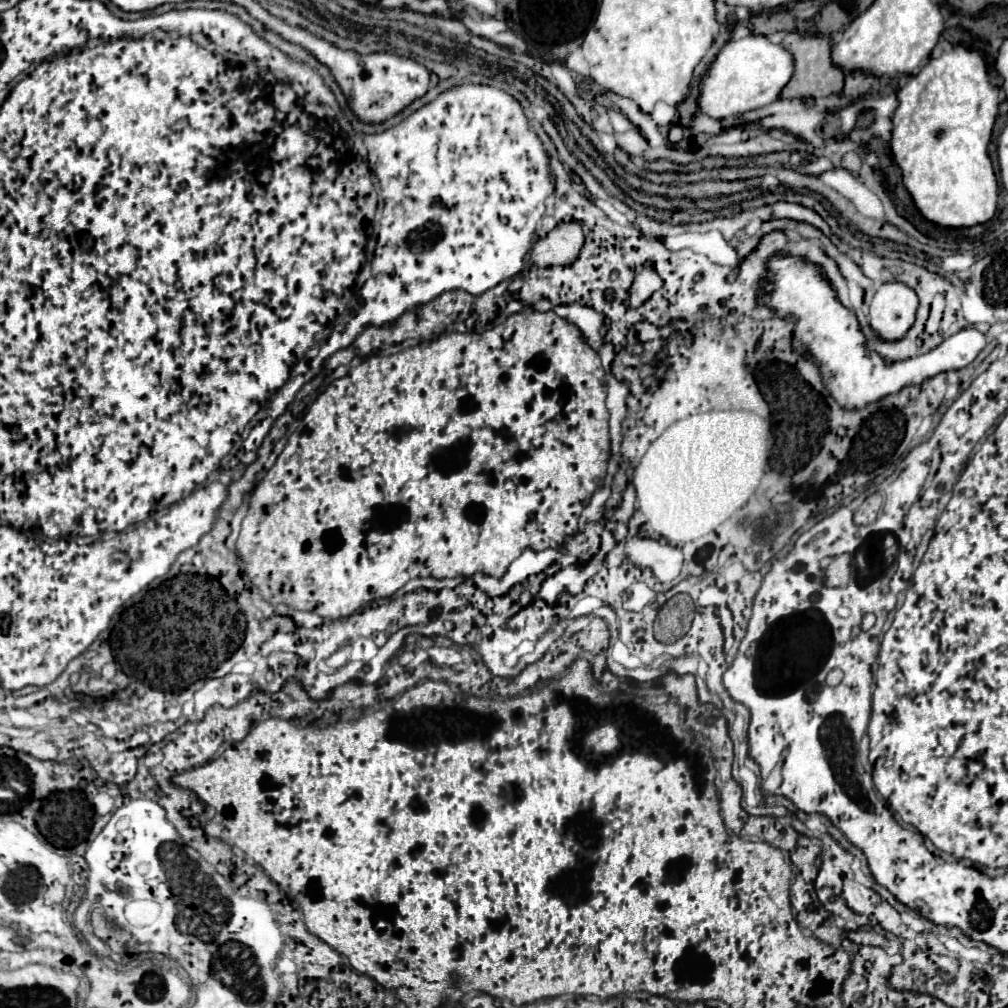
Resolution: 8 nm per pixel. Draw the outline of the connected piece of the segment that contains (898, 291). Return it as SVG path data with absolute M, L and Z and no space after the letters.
M899 282L883 284L871 302L871 328L885 342L895 342L905 336L915 322L917 294Z

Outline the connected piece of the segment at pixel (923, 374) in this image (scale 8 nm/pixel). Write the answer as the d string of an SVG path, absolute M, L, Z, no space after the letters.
M787 254L771 258L761 304L767 310L775 310L777 316L795 316L797 322L793 328L793 346L813 354L817 366L821 368L827 390L845 410L869 406L869 402L877 402L877 398L895 394L905 386L917 386L941 372L965 368L987 344L987 338L979 330L965 328L927 354L887 364L867 344L863 332L859 330L857 318L839 304L835 290L827 278L821 276L821 270Z

